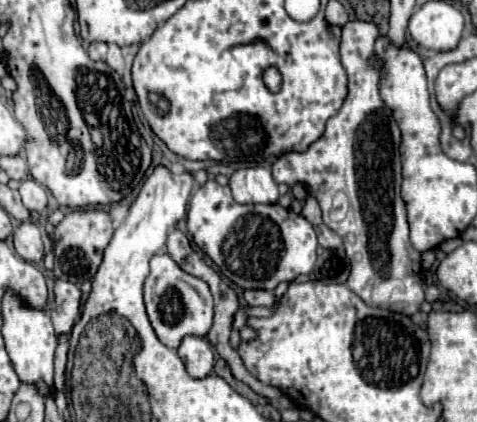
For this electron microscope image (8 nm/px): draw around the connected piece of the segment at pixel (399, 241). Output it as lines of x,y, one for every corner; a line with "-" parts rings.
347,21
341,27
339,39
339,57
341,67
347,73
347,97
337,115
327,121
325,133
309,145
305,153
283,153
277,157
275,165
271,167
275,183
287,183
293,187
301,183
307,191
319,201
323,211
323,221
335,233
343,237
343,245
347,257
351,261
351,275
349,275
349,289
357,293
367,305
387,307
405,315
415,315
425,301
423,293
423,279
421,279
421,253
417,253
409,243
409,225
405,215
405,203
399,195
401,189
401,161
399,161
399,145
401,145
401,131
397,121
393,119
391,111
383,103
379,95
379,73
369,65
369,57
373,57
375,39
379,31
373,23
363,21

